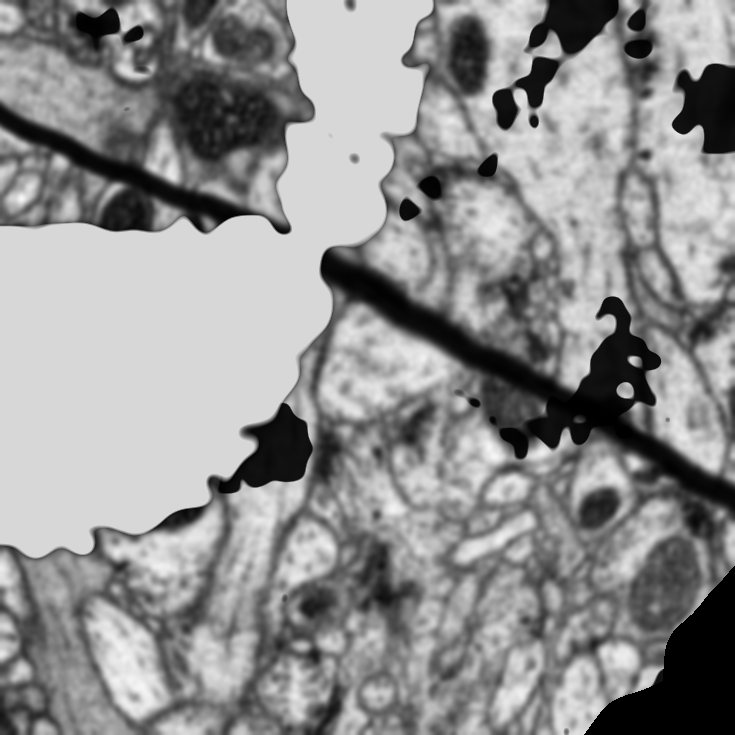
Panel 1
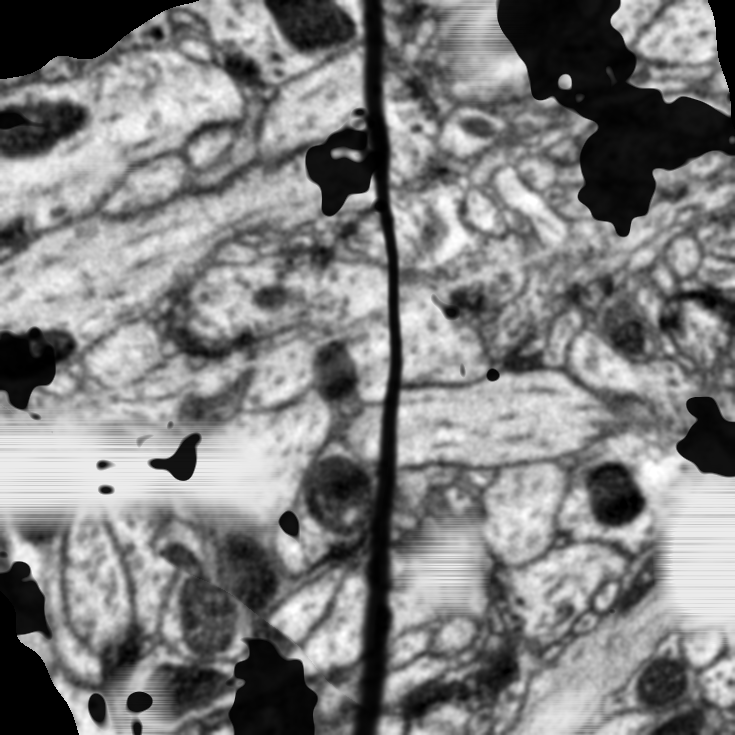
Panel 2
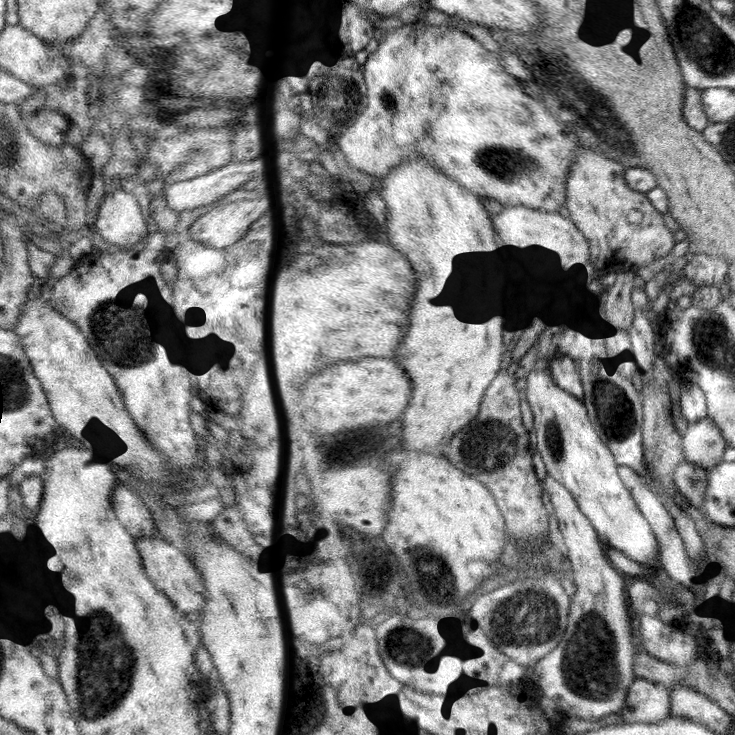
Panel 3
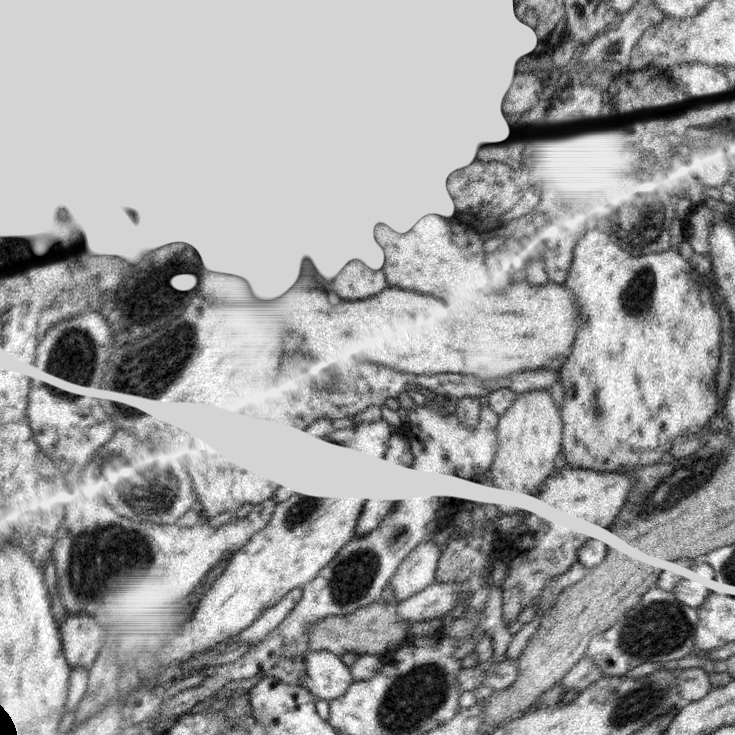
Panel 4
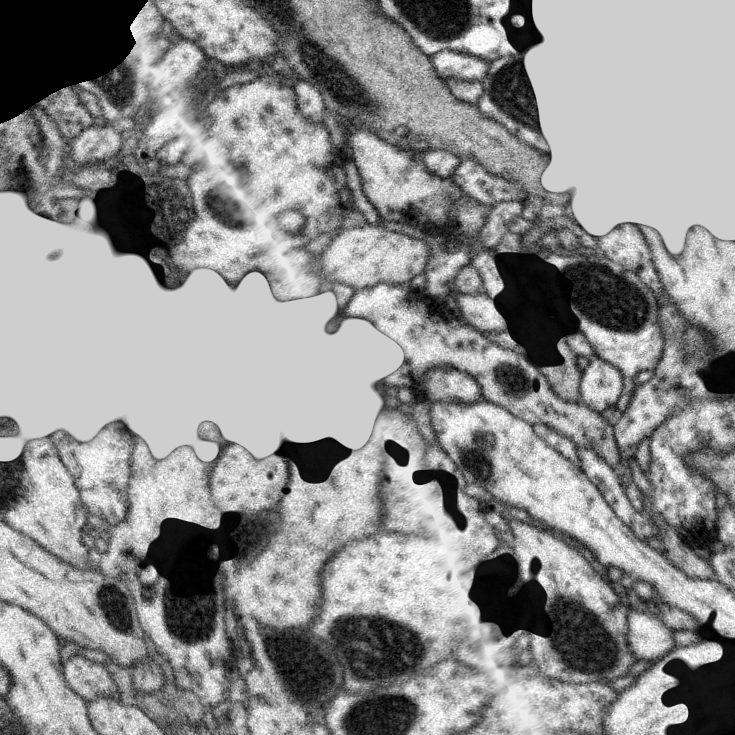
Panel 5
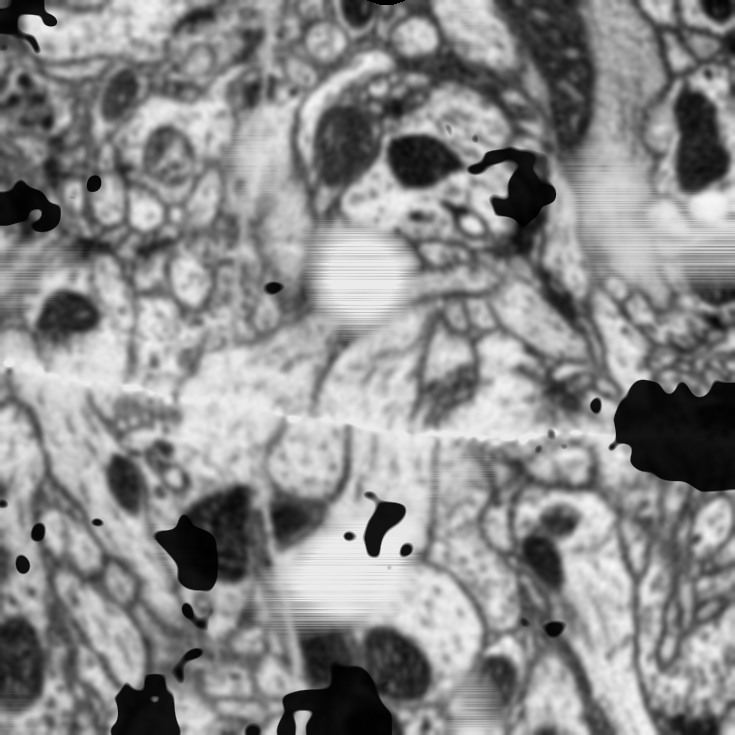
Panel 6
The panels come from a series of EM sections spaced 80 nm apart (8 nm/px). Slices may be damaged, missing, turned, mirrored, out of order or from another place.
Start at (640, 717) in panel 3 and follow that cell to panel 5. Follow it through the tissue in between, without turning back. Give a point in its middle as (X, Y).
(650, 636)

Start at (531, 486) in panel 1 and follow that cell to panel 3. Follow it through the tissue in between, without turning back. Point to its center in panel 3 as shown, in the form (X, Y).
(221, 225)

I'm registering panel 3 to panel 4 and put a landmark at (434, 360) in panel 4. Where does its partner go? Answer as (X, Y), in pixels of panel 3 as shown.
(491, 335)

